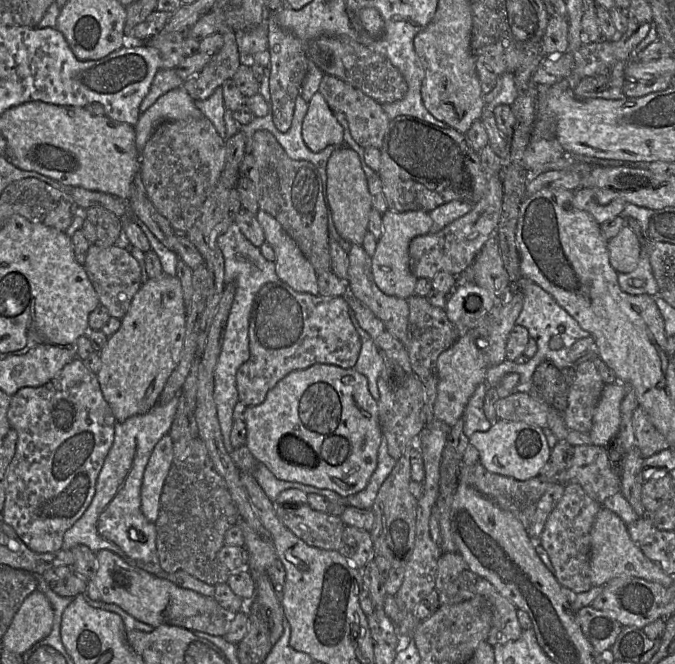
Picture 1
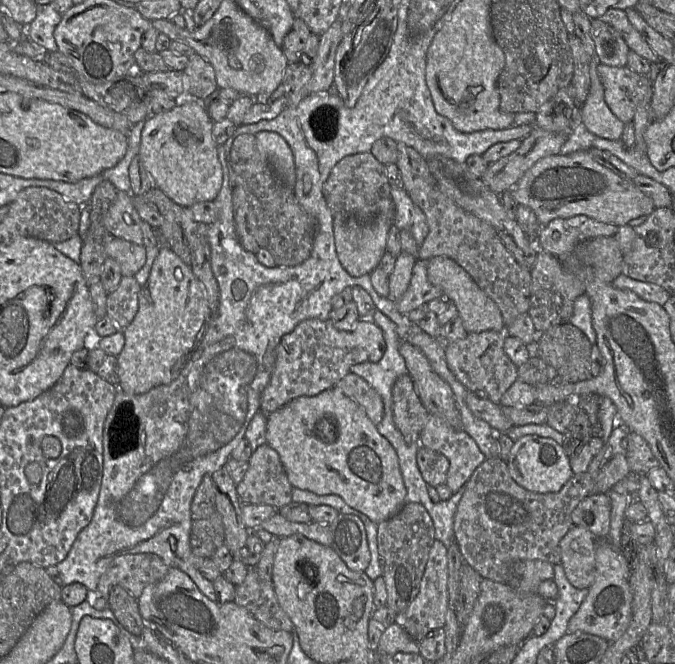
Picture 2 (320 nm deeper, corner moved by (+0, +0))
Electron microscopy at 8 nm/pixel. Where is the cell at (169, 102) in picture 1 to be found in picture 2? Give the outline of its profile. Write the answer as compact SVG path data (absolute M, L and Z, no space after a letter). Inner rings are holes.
M196 102L176 105L170 111L150 115L145 121L140 159L154 185L181 206L214 201L221 189L223 172L217 154L218 144L212 136L213 123L207 109Z

